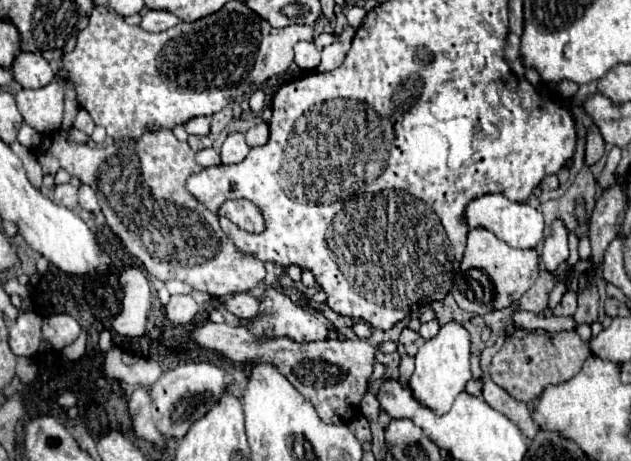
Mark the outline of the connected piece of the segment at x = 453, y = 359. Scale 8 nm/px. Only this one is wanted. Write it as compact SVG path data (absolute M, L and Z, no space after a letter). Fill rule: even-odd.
M450 322L450 324L444 324L432 340L428 340L422 348L418 348L416 370L408 386L414 398L422 406L428 406L436 416L440 416L450 410L452 402L464 390L470 376L472 376L470 372L470 334L458 322Z

